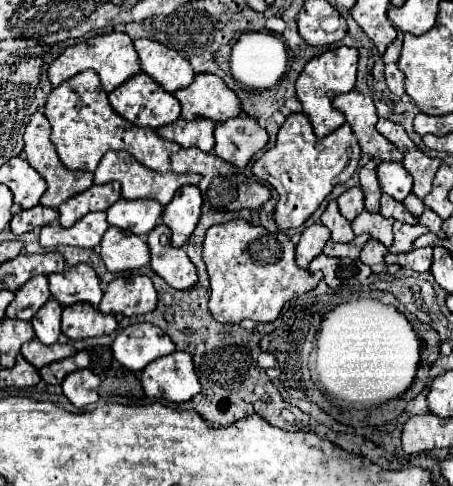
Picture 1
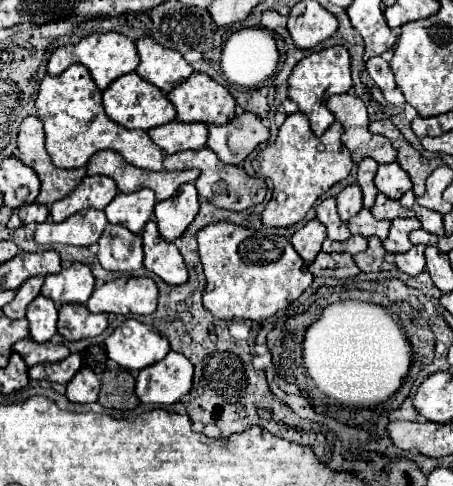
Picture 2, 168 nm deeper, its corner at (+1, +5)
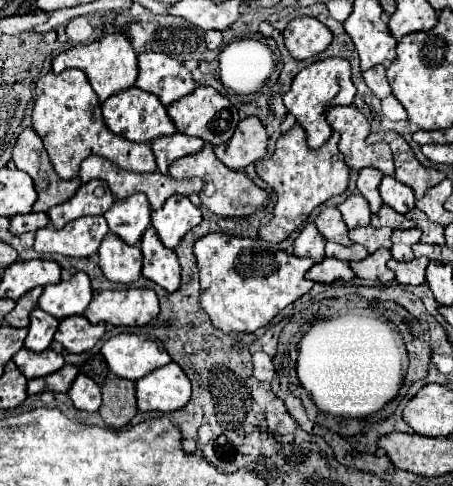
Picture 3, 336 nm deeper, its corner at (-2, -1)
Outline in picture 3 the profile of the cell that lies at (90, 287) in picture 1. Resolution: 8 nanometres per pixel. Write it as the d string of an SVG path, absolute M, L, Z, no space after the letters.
M77 272L69 280L45 286L39 298L39 308L61 320L73 314L83 314L85 306L91 302L91 296L93 290L89 276L85 272Z

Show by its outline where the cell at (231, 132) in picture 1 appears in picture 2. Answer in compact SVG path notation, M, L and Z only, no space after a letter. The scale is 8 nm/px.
M244 112L224 126L210 126L208 146L218 154L224 164L240 164L254 148L268 142L268 128L262 120Z

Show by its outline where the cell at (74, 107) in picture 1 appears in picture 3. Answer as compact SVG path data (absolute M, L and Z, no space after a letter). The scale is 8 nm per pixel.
M71 68L61 74L49 72L47 76L37 80L35 92L37 92L37 100L35 100L35 108L31 114L33 130L37 134L41 134L49 160L51 160L55 172L63 180L79 176L81 162L91 154L99 154L99 156L115 162L123 170L131 170L131 172L139 172L139 174L157 170L155 156L153 156L153 150L149 148L149 144L131 142L127 138L115 136L105 126L103 116L101 116L101 104L99 104L97 94L93 92L83 70Z

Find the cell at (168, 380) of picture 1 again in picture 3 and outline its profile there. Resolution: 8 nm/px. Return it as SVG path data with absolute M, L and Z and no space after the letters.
M177 362L147 374L135 386L139 412L173 412L183 408L191 398L191 382Z

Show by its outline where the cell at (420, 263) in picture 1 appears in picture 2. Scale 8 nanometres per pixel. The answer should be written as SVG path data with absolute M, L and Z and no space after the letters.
M424 244L412 246L404 254L386 254L386 260L392 262L392 264L396 264L398 270L402 270L402 272L406 272L410 276L416 276L426 266L426 260L424 260Z

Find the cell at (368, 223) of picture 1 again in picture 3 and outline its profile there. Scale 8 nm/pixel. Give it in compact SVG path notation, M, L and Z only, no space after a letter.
M361 226L349 230L349 238L357 244L367 246L369 252L375 252L377 248L391 248L391 232L387 228L373 228L373 226Z

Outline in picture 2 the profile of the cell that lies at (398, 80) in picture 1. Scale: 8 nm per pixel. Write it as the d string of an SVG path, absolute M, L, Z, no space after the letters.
M380 56L370 58L370 60L366 62L366 68L368 68L370 78L376 82L376 86L378 86L380 90L396 88L396 84L394 84L394 74L392 74L392 70L390 70L390 66L388 66L388 62L386 62L384 58L380 58Z

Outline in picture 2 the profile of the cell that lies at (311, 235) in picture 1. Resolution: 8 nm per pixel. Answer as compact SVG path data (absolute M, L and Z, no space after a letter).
M314 218L314 220L306 222L306 224L290 238L290 242L292 242L294 250L296 250L306 262L312 262L312 260L316 258L316 254L320 252L324 238L326 238L326 228L324 228L324 224L322 224L320 220Z

